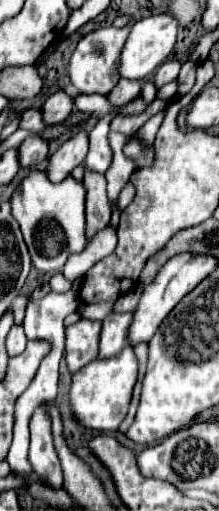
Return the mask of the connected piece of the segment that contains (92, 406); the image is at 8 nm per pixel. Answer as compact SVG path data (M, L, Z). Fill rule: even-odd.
M133 346L123 348L123 352L109 360L93 360L73 374L73 386L69 392L75 418L93 430L117 430L125 420L133 396L133 388L139 376L139 364Z

